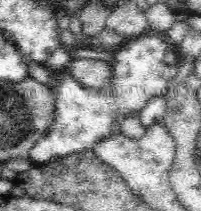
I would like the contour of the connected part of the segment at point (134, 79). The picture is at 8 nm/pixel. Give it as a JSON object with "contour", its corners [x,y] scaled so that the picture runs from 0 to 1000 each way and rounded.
{"contour":[[[761,142],[741,147],[731,166],[701,166],[692,185],[662,185],[662,194],[622,194],[612,213],[557,237],[572,261],[572,308],[562,318],[562,427],[542,427],[522,450],[512,436],[483,436],[463,422],[428,422],[418,403],[398,403],[363,365],[338,327],[313,332],[313,346],[284,365],[289,346],[274,346],[284,384],[259,408],[269,450],[279,460],[269,483],[269,555],[259,583],[244,588],[244,611],[224,621],[214,654],[194,659],[149,716],[144,754],[159,768],[234,773],[264,749],[303,749],[353,730],[453,711],[453,697],[512,659],[522,640],[542,630],[582,630],[592,607],[572,597],[577,550],[597,540],[642,540],[647,531],[692,531],[726,507],[731,483],[746,469],[801,464],[801,441],[821,431],[831,398],[851,389],[856,370],[881,346],[881,308],[831,313],[811,280],[821,270],[821,242],[856,232],[856,218],[831,194],[831,175],[816,161],[791,161]]]}

